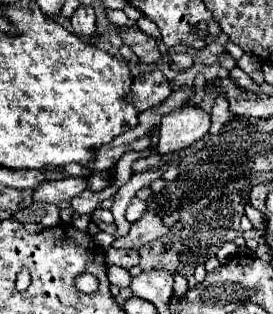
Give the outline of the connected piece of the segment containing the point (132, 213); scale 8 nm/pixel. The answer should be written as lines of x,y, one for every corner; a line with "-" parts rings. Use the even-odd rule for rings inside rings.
131,201
128,206
125,218
129,223
134,223
138,221
144,214
145,209
141,209
141,201

